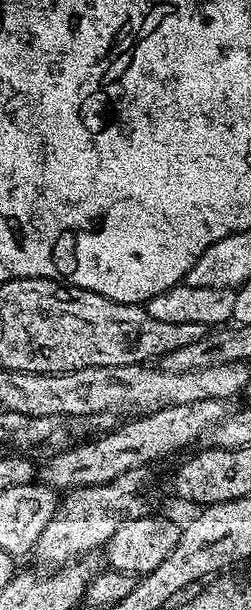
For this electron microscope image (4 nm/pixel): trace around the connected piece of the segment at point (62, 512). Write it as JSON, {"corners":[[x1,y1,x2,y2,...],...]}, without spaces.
{"corners":[[142,468,116,476,116,478,98,485,86,485,69,489,60,499,50,522,42,531,32,551,33,557,44,568,59,568,77,561,78,556,107,544,117,528,131,520,149,515,148,502,140,492,144,488]]}

